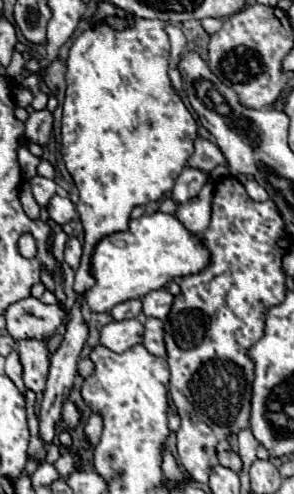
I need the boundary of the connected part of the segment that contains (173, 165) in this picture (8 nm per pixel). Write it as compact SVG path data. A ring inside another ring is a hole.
M133 18L133 24L115 30L107 22L95 22L81 32L67 58L67 90L61 120L61 154L79 190L77 212L85 230L83 256L75 272L75 306L67 314L67 330L61 346L51 354L47 388L41 402L39 432L49 444L57 436L61 404L69 398L77 374L79 354L85 346L89 328L81 304L83 294L95 284L91 274L91 254L101 238L127 230L131 210L163 198L193 154L197 122L173 90L167 60L169 36L165 22Z

